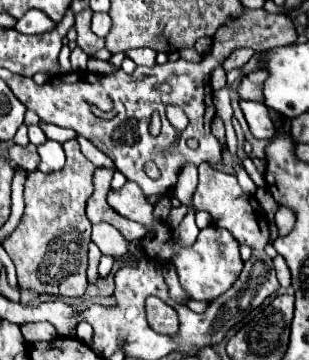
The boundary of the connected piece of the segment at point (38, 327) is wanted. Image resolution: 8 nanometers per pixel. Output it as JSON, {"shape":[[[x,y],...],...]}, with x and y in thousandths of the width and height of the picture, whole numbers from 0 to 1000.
{"shape":[[[91,894],[74,900],[68,922],[84,953],[107,947],[168,947],[184,936],[181,914],[159,894]]]}

